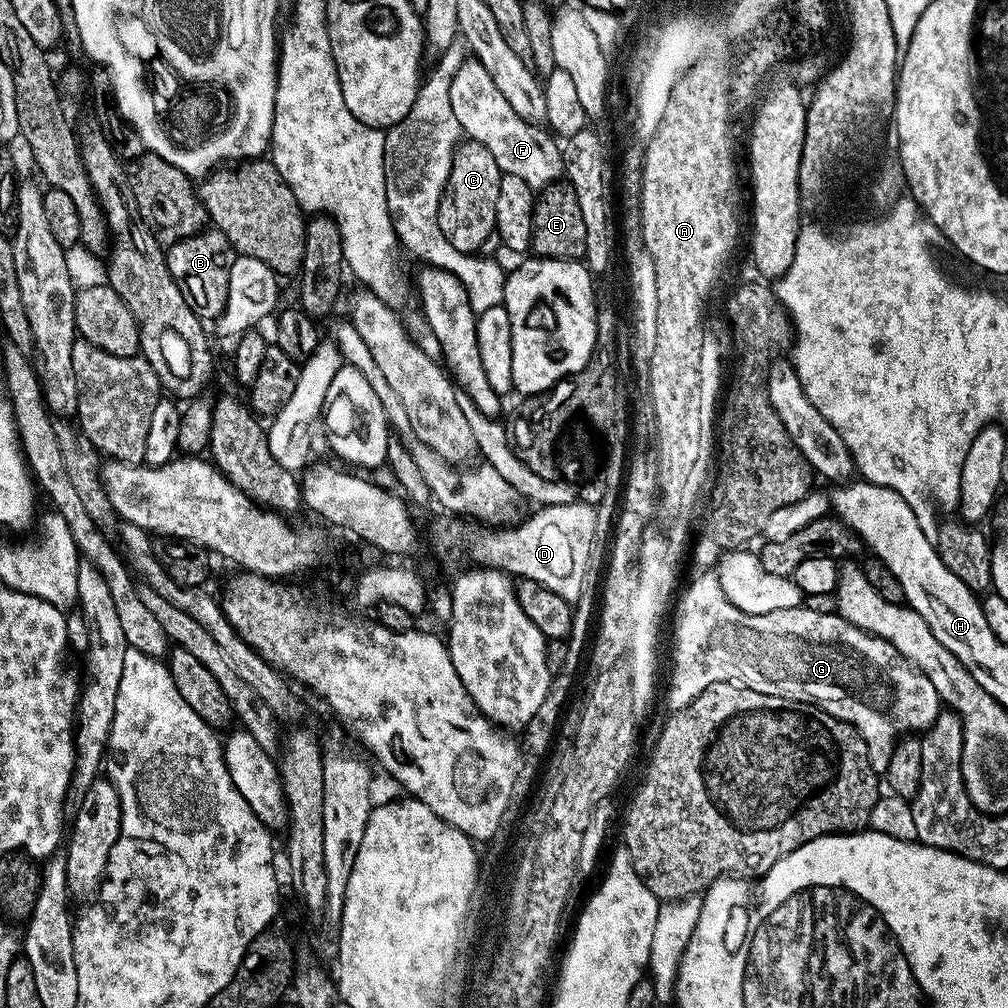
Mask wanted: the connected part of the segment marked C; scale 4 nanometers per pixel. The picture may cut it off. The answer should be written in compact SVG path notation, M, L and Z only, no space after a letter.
M470 139L457 144L438 214L442 234L455 249L476 254L488 239L493 239L501 175L498 162L494 162L494 154L490 154L486 146Z

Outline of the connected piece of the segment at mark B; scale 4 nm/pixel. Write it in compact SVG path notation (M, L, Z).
M215 230L195 232L190 238L182 238L177 244L171 245L166 255L170 274L174 282L180 284L182 298L188 300L188 305L195 310L201 320L215 321L228 305L228 291L230 290L228 268L234 259L232 244L226 238L226 234Z

